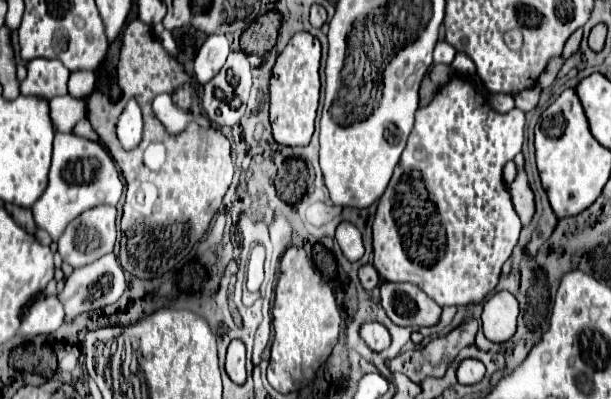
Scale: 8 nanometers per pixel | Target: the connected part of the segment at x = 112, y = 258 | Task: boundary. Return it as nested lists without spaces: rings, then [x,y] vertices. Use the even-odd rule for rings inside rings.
[[[113,252],[101,256],[93,264],[87,264],[83,268],[73,270],[73,274],[65,280],[63,292],[59,294],[59,298],[61,298],[63,306],[65,306],[67,320],[73,320],[81,312],[93,312],[93,310],[97,310],[101,306],[115,304],[121,298],[121,294],[123,294],[125,284],[127,284],[125,282],[125,272],[123,272],[117,256]]]

